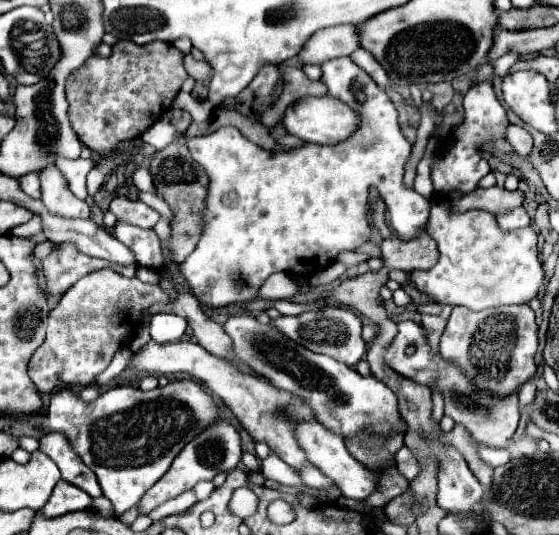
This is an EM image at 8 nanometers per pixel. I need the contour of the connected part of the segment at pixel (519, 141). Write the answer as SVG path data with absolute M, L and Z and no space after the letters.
M509 125L505 139L513 145L513 149L515 149L521 157L529 157L527 153L533 149L533 139L531 139L531 135L529 135L527 129L523 129L523 127L519 127L519 125Z

